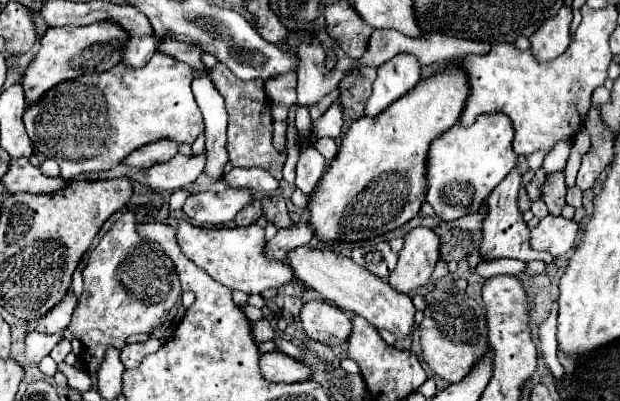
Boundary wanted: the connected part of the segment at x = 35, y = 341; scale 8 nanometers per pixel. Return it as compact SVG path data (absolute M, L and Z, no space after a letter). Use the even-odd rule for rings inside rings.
M37 331L27 333L27 337L25 337L25 359L29 361L29 365L37 365L45 355L49 355L49 351L61 339L63 339L63 333L59 333L59 335L41 335Z

